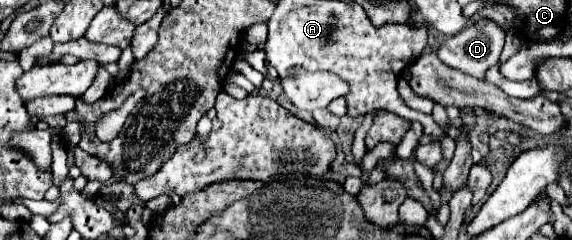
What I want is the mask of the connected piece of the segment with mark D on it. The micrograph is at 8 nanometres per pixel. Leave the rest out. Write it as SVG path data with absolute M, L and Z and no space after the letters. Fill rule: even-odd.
M486 21L482 27L468 25L438 49L438 59L452 69L484 81L486 71L499 64L504 37L506 29L496 21Z

